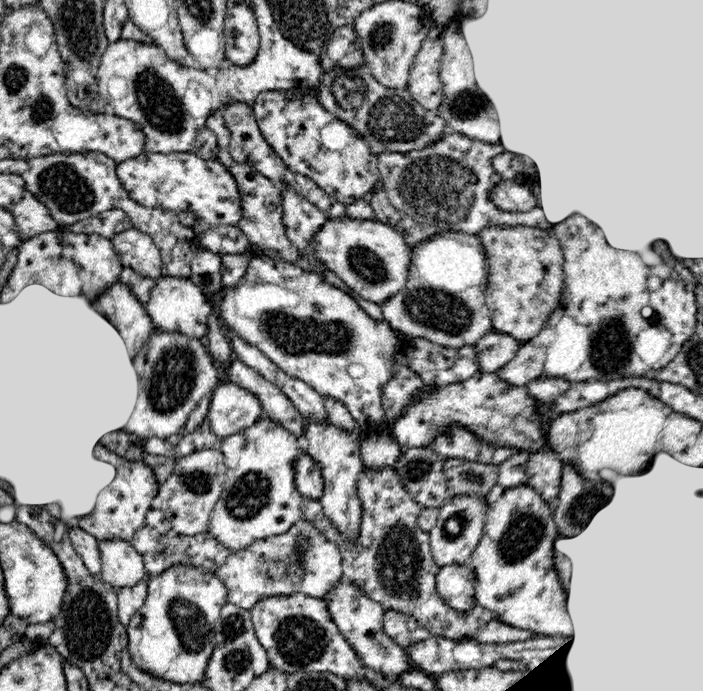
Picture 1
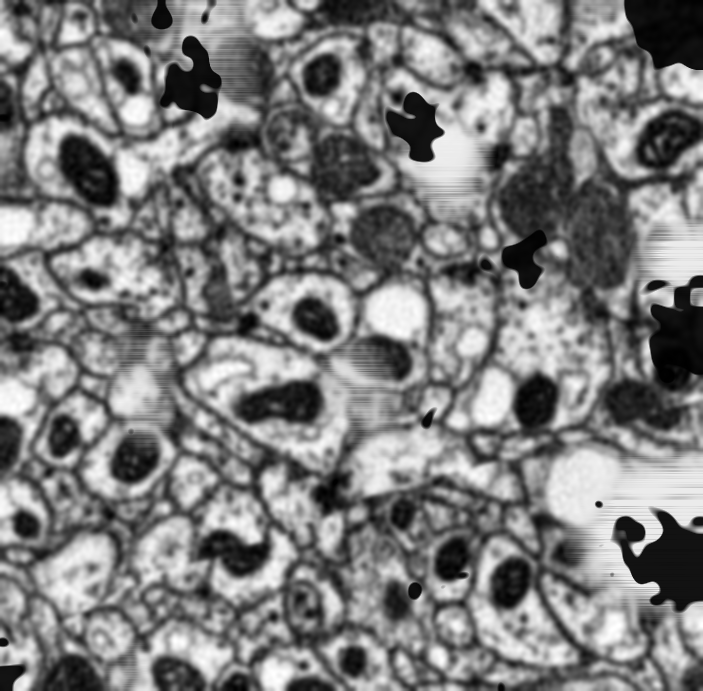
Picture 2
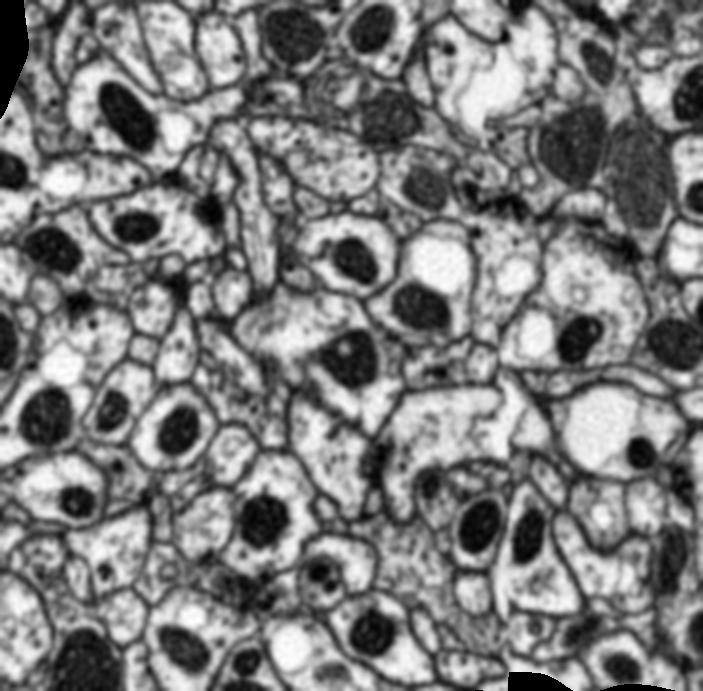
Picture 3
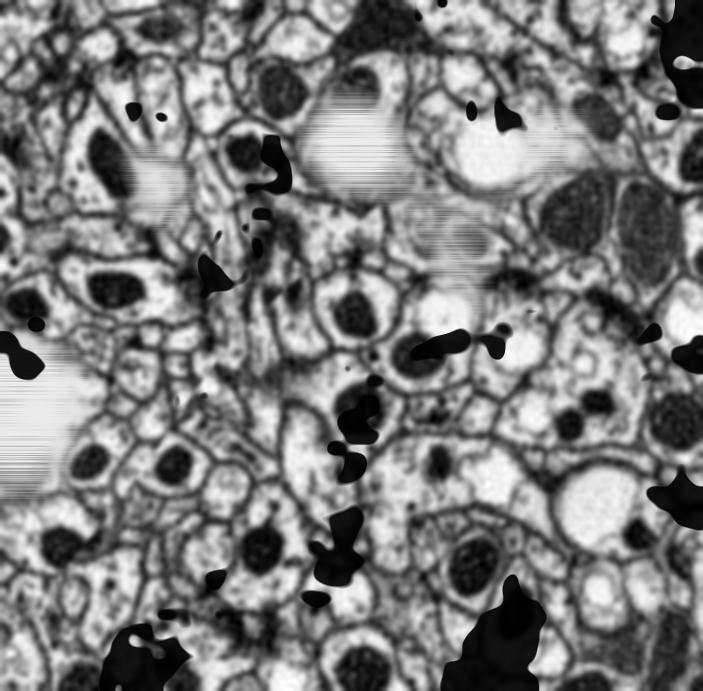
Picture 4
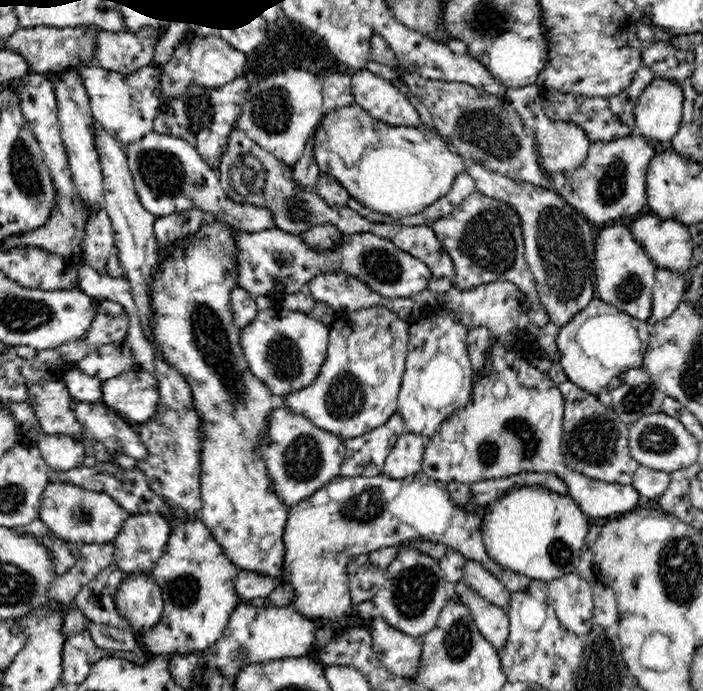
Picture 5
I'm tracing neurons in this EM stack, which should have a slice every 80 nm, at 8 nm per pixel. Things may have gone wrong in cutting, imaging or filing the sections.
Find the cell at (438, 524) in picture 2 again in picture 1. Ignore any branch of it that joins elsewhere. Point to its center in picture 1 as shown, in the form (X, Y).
(467, 479)

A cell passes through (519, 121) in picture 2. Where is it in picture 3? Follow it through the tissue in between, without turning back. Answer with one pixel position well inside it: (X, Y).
(568, 86)

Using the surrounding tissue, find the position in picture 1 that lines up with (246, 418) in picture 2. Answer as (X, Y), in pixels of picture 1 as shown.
(287, 351)

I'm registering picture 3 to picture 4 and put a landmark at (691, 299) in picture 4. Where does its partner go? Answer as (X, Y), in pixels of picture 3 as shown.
(682, 235)

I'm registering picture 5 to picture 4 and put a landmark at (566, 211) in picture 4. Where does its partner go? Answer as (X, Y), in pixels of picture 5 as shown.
(484, 235)

